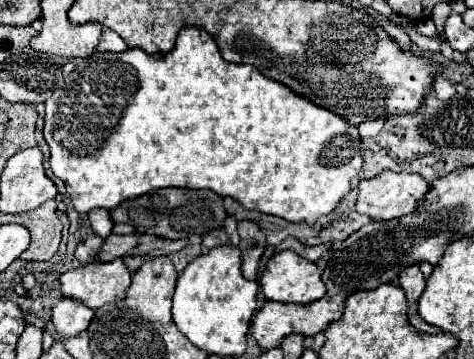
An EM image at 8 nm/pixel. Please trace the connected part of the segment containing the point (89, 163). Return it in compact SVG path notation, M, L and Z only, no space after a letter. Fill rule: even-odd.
M183 27L179 31L175 47L165 55L147 55L141 49L127 49L125 53L101 53L95 51L91 57L81 59L73 73L65 77L65 87L57 89L49 101L45 101L45 141L51 149L51 169L53 173L65 183L65 191L73 203L73 207L85 215L93 209L115 209L119 203L129 201L133 197L141 197L149 191L163 189L163 187L187 187L187 189L213 189L221 197L237 199L245 209L257 209L261 213L277 215L287 221L305 221L313 225L319 217L329 215L349 193L351 181L363 169L363 153L365 145L359 137L359 127L349 125L341 115L327 111L319 105L313 105L307 97L291 91L283 83L265 77L257 67L227 63L213 37L199 27Z

